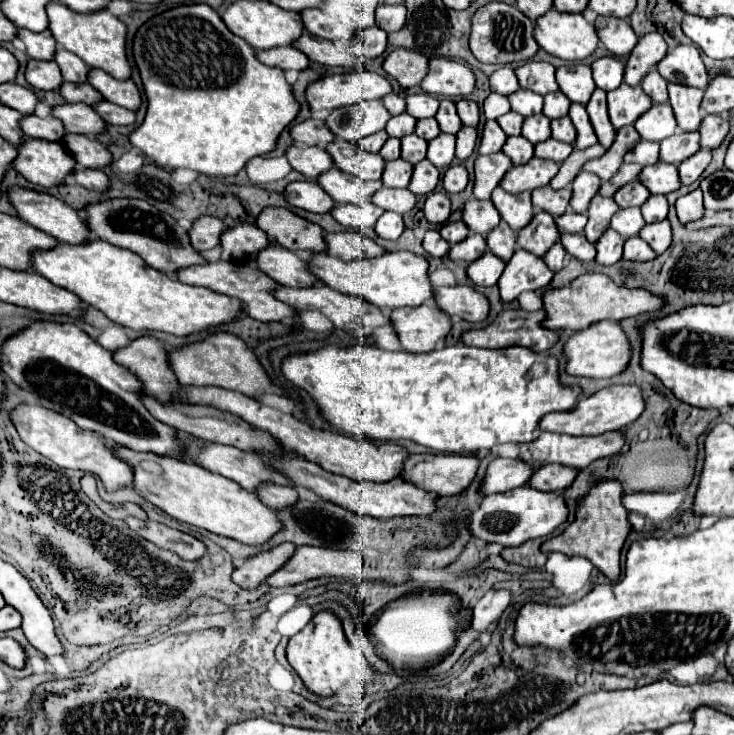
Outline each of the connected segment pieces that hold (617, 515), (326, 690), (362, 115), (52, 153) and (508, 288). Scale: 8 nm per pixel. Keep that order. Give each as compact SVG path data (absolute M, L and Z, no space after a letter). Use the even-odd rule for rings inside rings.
M617 480L597 482L595 486L591 486L589 494L579 502L575 522L559 536L543 542L541 550L543 552L563 552L567 556L583 556L591 560L593 566L599 572L603 572L609 580L617 580L621 574L621 564L619 564L621 548L631 532L631 524L627 520L629 512L625 510L621 496L623 496L623 488Z
M319 612L311 622L289 640L287 660L303 680L305 688L317 696L329 698L337 694L345 684L343 680L353 674L353 648L343 634L341 622L331 612Z
M367 100L355 106L333 110L325 124L337 138L343 138L347 142L359 142L365 136L385 130L389 118L389 110L383 108L379 100Z
M27 138L19 146L19 156L13 162L13 168L21 172L31 184L53 188L61 186L77 162L69 156L69 150L61 142L45 142Z
M517 248L513 258L507 262L503 276L499 278L501 298L503 302L513 302L521 292L547 288L551 280L553 272L541 258Z

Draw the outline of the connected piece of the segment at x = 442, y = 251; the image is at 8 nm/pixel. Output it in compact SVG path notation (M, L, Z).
M429 230L429 232L425 234L423 248L425 248L431 256L443 258L443 256L447 256L447 252L449 252L451 246L449 246L449 242L445 242L445 240L441 238L441 234L439 234L437 230Z

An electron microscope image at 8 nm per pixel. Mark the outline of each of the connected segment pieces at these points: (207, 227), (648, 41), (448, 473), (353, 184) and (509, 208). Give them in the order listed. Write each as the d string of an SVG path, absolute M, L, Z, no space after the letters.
M201 216L193 228L189 230L189 238L195 250L205 252L211 248L217 248L221 242L221 232L225 232L225 228L229 228L223 220L213 218L213 216Z
M657 32L645 34L627 58L625 84L639 86L641 80L647 76L647 72L651 72L659 64L659 60L665 58L665 54L667 54L667 44L663 36Z
M411 454L405 460L403 480L439 496L455 496L469 488L479 468L477 456L463 454Z
M331 168L317 178L323 190L335 200L335 204L365 204L371 200L373 192L377 192L383 182L363 182L353 174L341 172L339 168Z
M495 188L491 200L493 200L495 208L499 210L501 218L515 232L525 228L525 224L529 224L529 220L533 220L533 216L535 216L535 208L531 204L531 192L509 194L503 188Z

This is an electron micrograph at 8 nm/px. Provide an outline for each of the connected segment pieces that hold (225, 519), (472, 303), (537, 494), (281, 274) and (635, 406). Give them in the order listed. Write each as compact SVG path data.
M117 446L117 450L119 456L123 460L129 460L129 464L133 464L135 468L133 488L151 504L181 522L225 538L233 538L247 546L263 546L283 528L271 508L267 508L253 492L243 490L237 482L225 476L209 472L195 462L183 462L151 452L135 452L121 446Z
M471 286L435 288L435 294L439 308L449 316L457 316L467 322L483 322L489 316L491 304L487 296Z
M521 486L503 494L487 496L471 516L471 532L473 536L487 542L497 542L503 546L519 546L527 540L551 534L567 520L567 516L569 508L565 504L563 494L541 492L529 486Z
M269 246L263 252L255 256L255 266L277 280L279 284L285 284L289 288L305 288L313 286L319 280L309 272L309 262L299 258L295 252L289 252L285 248Z
M607 386L589 398L581 398L573 412L555 412L541 420L541 430L569 434L569 436L595 436L607 430L619 430L641 416L645 410L645 398L639 386Z

